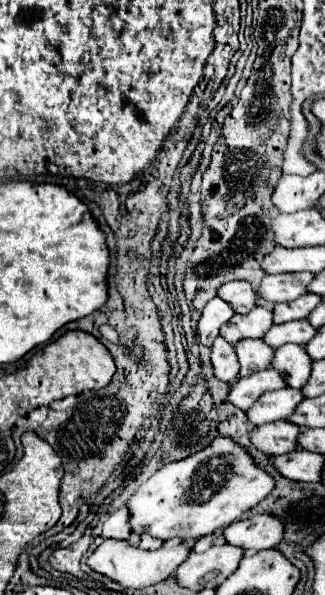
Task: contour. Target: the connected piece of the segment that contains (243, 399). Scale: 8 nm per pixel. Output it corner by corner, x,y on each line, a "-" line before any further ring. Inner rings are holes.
268,368
266,372
256,372
254,376
246,376
246,378
238,378
232,386
232,392
228,396
228,400
246,410
250,406
254,406
254,402
264,394
264,392
270,392
270,390
280,390
280,388
286,388
286,378
284,374
280,374
278,370
274,368

